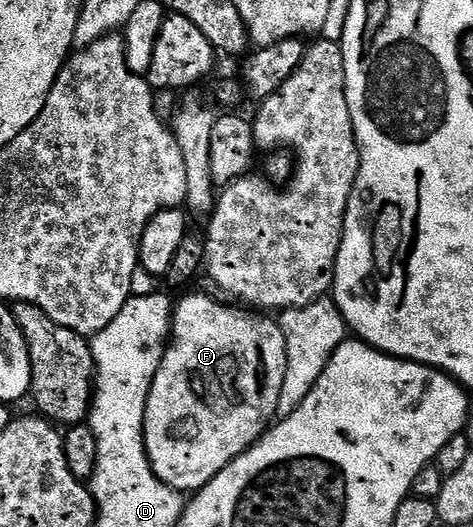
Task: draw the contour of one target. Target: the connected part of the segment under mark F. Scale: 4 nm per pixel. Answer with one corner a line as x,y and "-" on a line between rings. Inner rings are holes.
192,293
175,302
170,334
172,346
164,354
167,368
158,377
160,418
156,421
156,433
160,438
150,449
152,470
156,472
157,479
165,481
171,489
203,489
216,473
221,473
235,457
246,452
269,432
277,416
282,383
288,373
284,333
273,318
272,321
268,318
271,316
240,309
219,305
204,293

